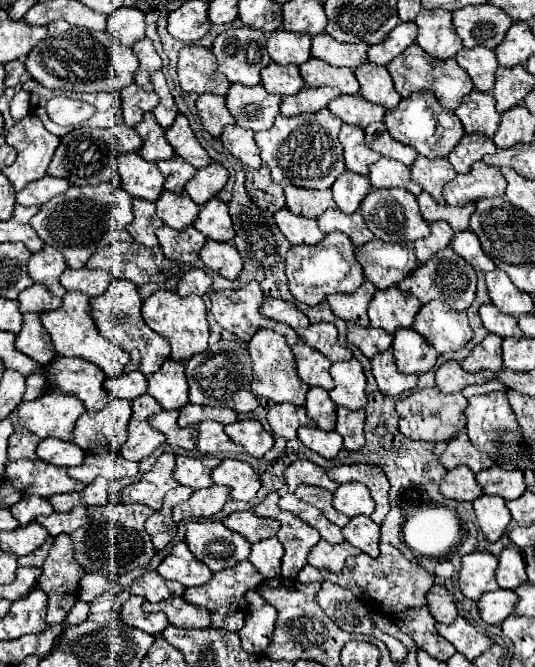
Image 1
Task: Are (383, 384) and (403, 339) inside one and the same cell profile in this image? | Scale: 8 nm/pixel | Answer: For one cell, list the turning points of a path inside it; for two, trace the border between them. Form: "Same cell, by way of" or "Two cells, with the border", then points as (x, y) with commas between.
Two cells, with the border (391, 348), (393, 350), (393, 355), (398, 370), (400, 370), (400, 372), (405, 372), (406, 374), (418, 375)

